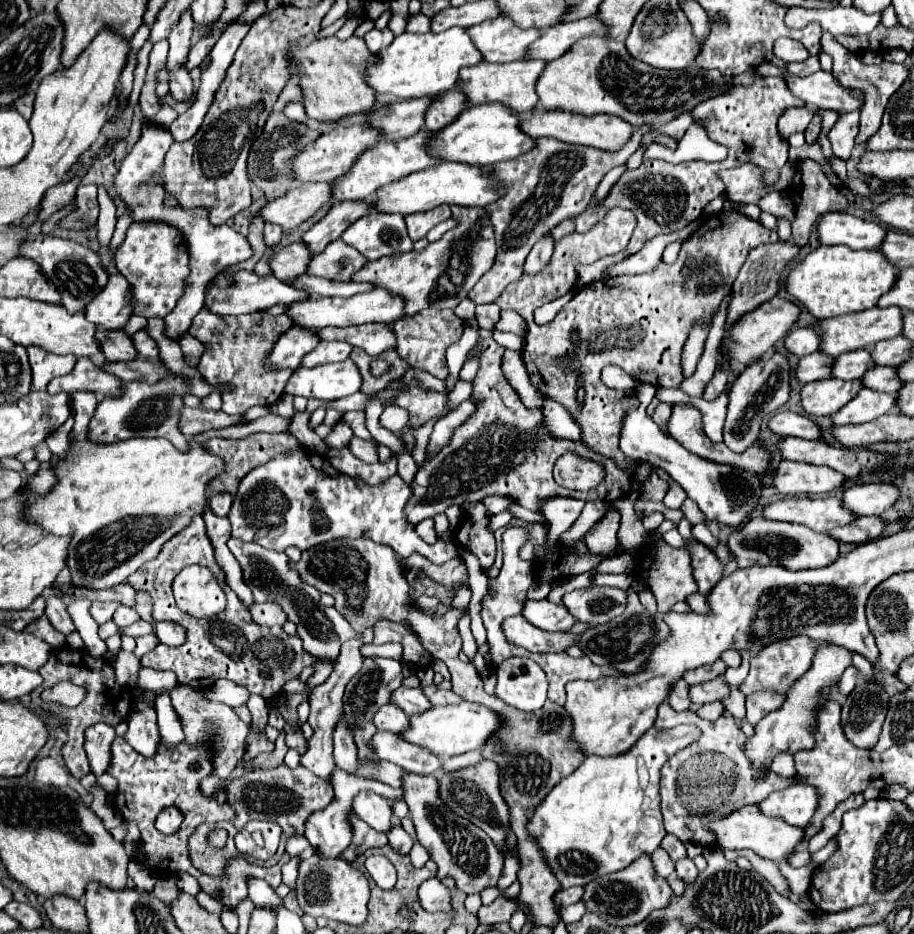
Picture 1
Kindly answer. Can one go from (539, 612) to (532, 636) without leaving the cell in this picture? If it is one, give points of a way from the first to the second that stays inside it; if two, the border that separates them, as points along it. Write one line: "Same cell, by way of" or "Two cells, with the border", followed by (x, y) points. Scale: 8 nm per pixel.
Two cells, with the border (521, 614), (533, 626), (539, 627), (541, 630), (549, 632), (569, 631)

